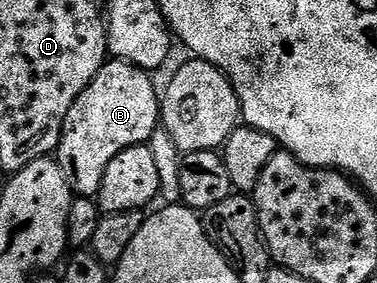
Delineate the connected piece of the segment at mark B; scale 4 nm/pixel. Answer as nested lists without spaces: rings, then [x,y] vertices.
[[[108,61],[93,77],[93,81],[73,101],[73,109],[69,109],[69,117],[65,117],[65,125],[61,133],[61,141],[57,148],[57,158],[65,173],[65,181],[72,192],[79,197],[95,197],[99,194],[99,186],[105,177],[105,169],[109,169],[109,161],[130,147],[141,147],[150,144],[155,131],[161,127],[161,95],[155,92],[155,83],[148,72],[131,63]]]

